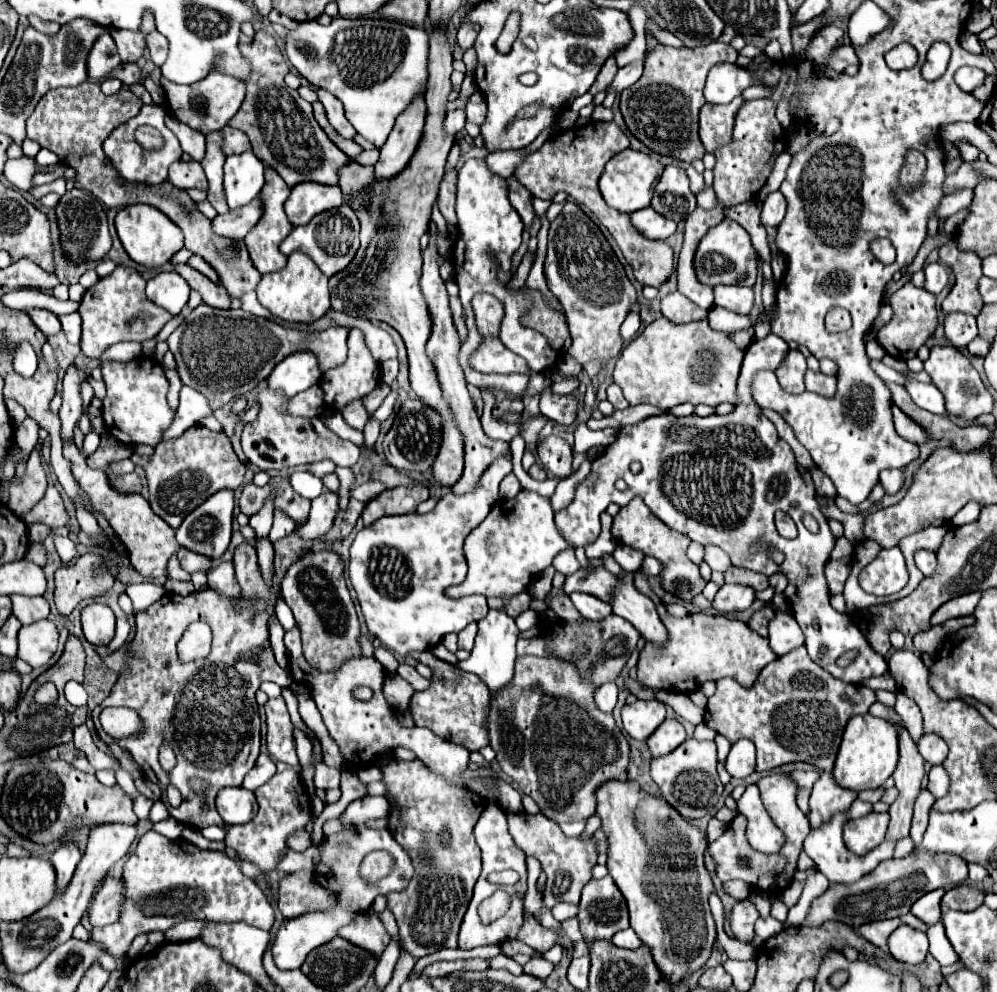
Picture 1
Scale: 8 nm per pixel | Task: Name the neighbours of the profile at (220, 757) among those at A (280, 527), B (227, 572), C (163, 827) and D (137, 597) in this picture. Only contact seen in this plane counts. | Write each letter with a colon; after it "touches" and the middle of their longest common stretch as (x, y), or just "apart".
A: touches (284, 536)
B: touches (235, 582)
C: touches (176, 820)
D: touches (152, 603)

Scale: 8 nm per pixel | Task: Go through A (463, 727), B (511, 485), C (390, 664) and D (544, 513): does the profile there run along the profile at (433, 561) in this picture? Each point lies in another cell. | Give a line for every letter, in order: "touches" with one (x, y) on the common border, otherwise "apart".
A: touches (419, 651)
B: touches (500, 483)
C: touches (388, 649)
D: touches (467, 562)

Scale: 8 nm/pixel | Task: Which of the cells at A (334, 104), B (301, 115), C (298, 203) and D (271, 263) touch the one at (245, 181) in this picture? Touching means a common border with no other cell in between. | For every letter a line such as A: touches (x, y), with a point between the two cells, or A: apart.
A: apart
B: touches (258, 157)
C: apart
D: touches (264, 179)

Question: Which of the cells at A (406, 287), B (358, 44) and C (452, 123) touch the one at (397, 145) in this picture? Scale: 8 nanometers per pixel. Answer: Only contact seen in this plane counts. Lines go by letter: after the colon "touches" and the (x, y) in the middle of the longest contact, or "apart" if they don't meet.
A: touches (416, 145)
B: touches (409, 104)
C: apart

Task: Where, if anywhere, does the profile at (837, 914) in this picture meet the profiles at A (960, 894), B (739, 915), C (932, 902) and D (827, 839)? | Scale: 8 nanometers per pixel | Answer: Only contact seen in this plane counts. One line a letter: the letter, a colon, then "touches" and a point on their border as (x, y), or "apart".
A: touches (956, 885)
B: apart
C: touches (924, 894)
D: touches (862, 876)

